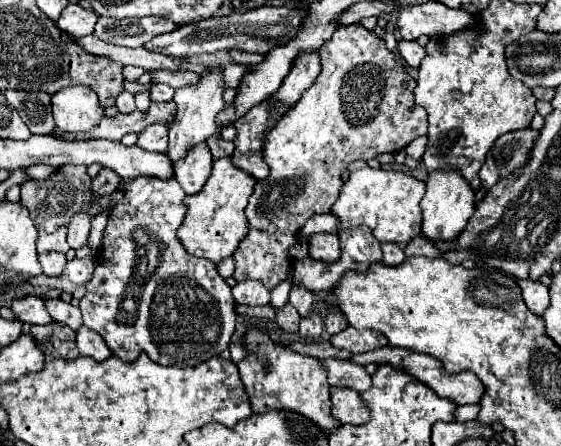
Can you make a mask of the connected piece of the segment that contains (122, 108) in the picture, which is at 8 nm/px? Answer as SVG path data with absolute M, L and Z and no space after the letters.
M121 92L119 96L117 96L117 104L115 104L117 108L119 108L119 112L133 112L135 110L135 100L133 100L133 94L129 94L129 92Z

